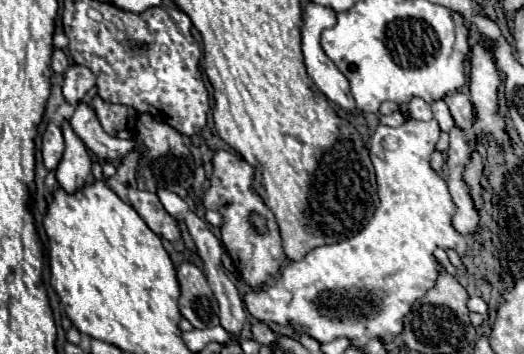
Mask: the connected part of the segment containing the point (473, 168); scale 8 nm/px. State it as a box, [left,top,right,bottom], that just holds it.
[463,152,483,210]

